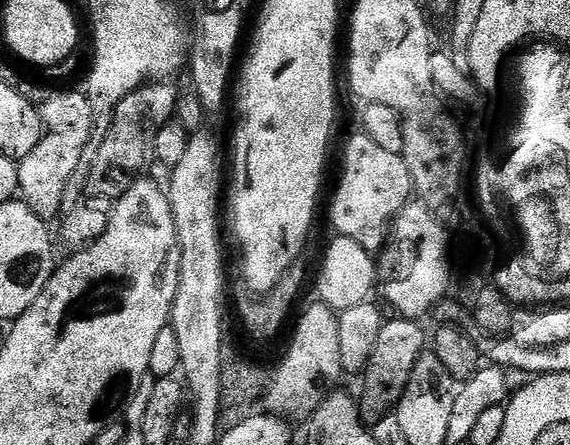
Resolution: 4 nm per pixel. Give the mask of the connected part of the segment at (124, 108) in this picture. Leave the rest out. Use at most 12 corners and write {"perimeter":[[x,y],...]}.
{"perimeter":[[150,81],[119,101],[87,177],[116,201],[157,157],[179,91]]}

